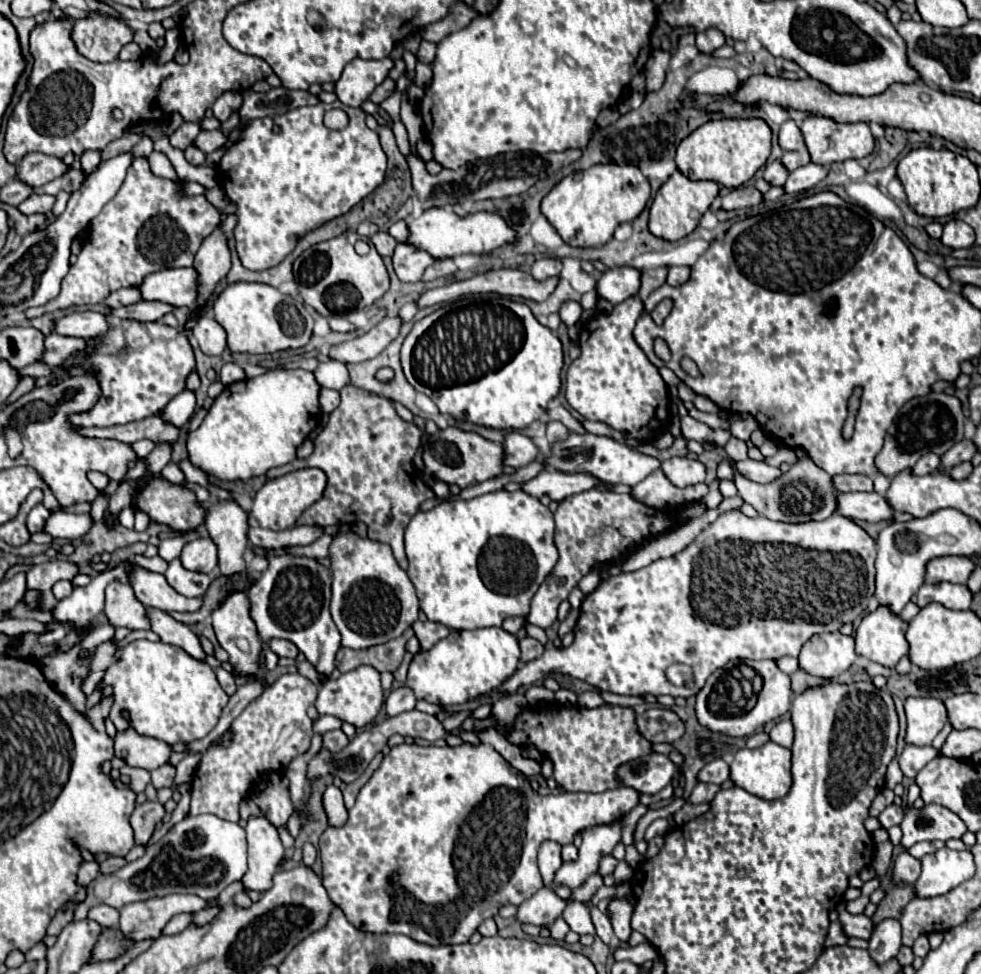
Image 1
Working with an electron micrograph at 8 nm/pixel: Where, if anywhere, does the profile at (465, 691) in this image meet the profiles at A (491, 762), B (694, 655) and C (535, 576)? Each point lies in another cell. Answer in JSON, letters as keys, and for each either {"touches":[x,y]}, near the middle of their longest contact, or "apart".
{"A":"apart","B":{"touches":[508,678]},"C":{"touches":[476,628]}}

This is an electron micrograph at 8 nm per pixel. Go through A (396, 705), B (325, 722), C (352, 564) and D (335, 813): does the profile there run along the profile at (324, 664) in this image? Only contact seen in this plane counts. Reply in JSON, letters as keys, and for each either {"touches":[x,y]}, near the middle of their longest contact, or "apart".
{"A":"apart","B":"apart","C":{"touches":[329,606]},"D":"apart"}

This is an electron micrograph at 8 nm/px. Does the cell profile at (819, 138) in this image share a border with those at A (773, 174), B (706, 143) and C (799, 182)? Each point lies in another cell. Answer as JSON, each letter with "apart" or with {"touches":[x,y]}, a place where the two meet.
{"A":"apart","B":"apart","C":{"touches":[819,164]}}

